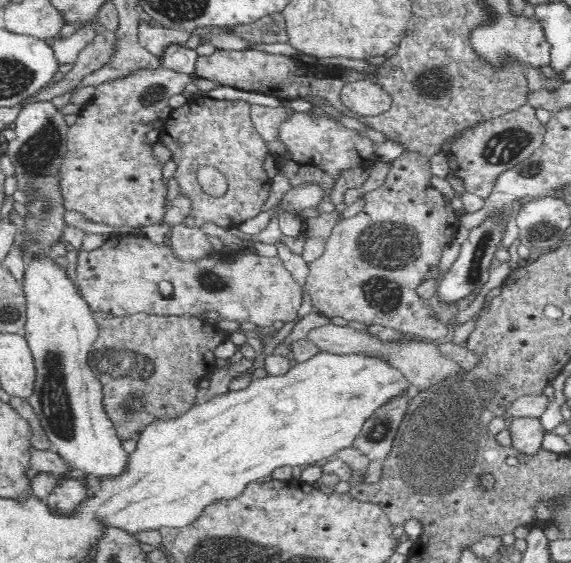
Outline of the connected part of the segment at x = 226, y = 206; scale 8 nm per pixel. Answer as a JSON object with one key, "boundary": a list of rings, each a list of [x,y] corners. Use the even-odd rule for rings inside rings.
{"boundary":[[[199,97],[199,102],[185,104],[169,114],[159,142],[171,150],[171,160],[177,164],[173,180],[179,184],[179,194],[187,196],[193,204],[193,212],[185,222],[187,226],[201,227],[205,222],[217,222],[229,229],[261,212],[261,204],[265,204],[271,186],[263,161],[271,153],[267,149],[268,142],[252,123],[249,102]],[[205,165],[214,166],[224,174],[229,184],[224,196],[208,195],[198,183],[197,168]]]}

